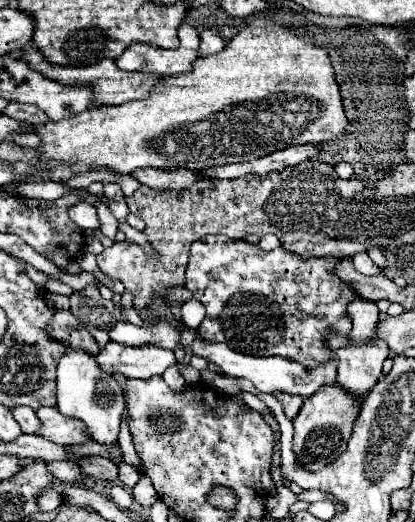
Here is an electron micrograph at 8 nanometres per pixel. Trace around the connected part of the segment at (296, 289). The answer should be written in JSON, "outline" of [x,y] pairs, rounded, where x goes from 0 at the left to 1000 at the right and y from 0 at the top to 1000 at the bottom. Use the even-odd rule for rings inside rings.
{"outline":[[[492,452],[487,460],[463,467],[458,502],[453,502],[453,517],[448,517],[448,552],[467,563],[472,575],[482,575],[496,586],[496,609],[492,609],[492,617],[477,628],[482,644],[492,651],[501,651],[501,655],[540,655],[540,659],[549,659],[549,667],[559,667],[559,670],[569,670],[578,678],[602,678],[602,682],[680,682],[680,686],[694,686],[704,693],[723,693],[733,705],[747,705],[747,709],[766,705],[771,697],[781,697],[781,693],[805,686],[805,674],[795,670],[795,663],[786,655],[786,636],[805,632],[814,640],[843,640],[843,632],[848,632],[848,617],[839,613],[834,590],[848,579],[848,571],[858,571],[858,563],[805,525],[805,510],[814,502],[819,498],[733,498],[728,490],[689,487],[675,471],[651,479],[651,483],[631,483],[631,479],[622,479],[622,471],[598,467],[598,464],[573,464],[573,460],[559,464],[545,452]]]}

